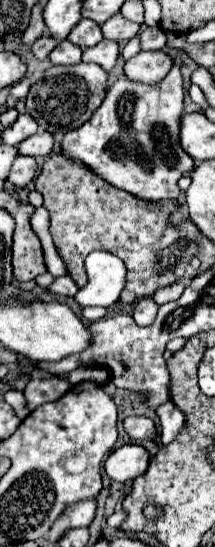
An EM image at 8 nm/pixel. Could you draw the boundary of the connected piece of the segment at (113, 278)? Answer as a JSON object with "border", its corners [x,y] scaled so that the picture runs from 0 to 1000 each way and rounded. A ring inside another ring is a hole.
{"border":[[[423,461],[395,475],[395,494],[414,505],[405,523],[386,523],[340,545],[377,563],[405,559],[526,559],[581,523],[581,483],[553,468],[507,461]]]}

